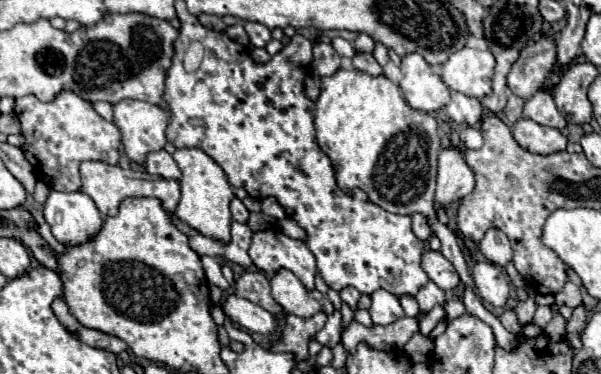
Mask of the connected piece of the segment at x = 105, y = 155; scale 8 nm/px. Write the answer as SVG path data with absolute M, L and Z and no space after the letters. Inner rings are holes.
M62 90L50 102L40 102L36 96L16 98L16 116L22 126L22 136L26 138L26 142L22 144L22 152L28 158L28 162L34 166L38 178L42 182L46 182L52 190L60 190L60 192L80 190L78 168L80 168L80 162L84 162L84 160L98 160L98 162L106 162L112 166L116 166L120 160L122 136L120 136L118 126L114 122L108 122L102 116L98 116L96 110L92 108L92 104L86 102L84 98L76 96L74 92Z

